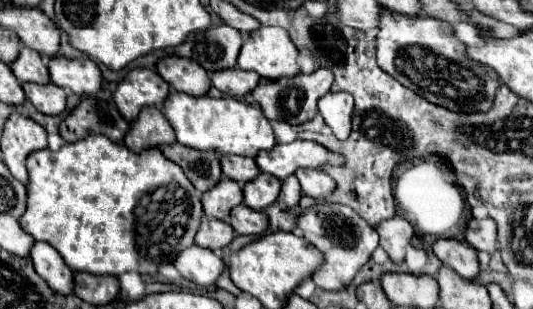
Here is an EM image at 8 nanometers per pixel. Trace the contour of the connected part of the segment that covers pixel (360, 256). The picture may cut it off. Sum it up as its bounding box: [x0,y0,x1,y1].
[297,203,379,291]

